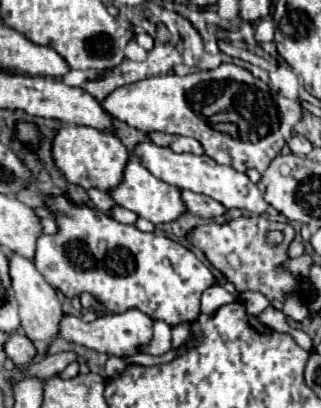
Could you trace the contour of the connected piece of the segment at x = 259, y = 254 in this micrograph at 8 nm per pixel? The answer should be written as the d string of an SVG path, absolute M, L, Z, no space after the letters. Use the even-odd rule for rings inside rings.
M253 216L253 218L237 218L231 220L231 224L203 224L197 226L191 232L191 242L203 250L203 254L207 256L207 260L221 270L221 274L235 284L237 292L245 292L245 290L257 290L261 292L267 300L285 300L285 294L295 292L297 296L305 296L301 282L287 270L277 270L275 266L281 264L283 260L287 260L285 248L287 244L293 240L295 230L289 224L279 224L279 222L269 222L263 216ZM279 230L283 232L283 240L277 246L271 246L267 242L267 234Z

